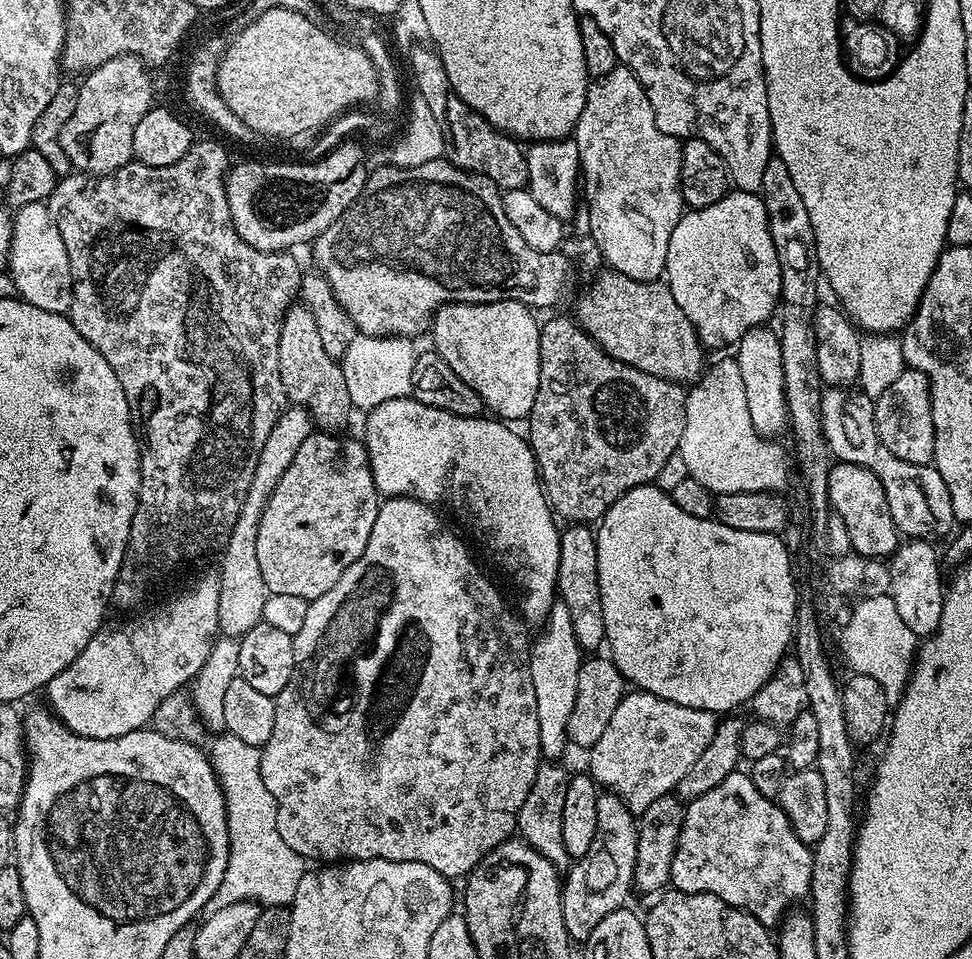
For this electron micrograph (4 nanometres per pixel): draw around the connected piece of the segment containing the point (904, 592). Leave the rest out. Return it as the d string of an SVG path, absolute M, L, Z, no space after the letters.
M907 539L897 545L888 562L891 572L888 595L897 607L902 622L918 638L927 638L935 633L942 618L946 588L942 582L940 560L935 548L931 541Z

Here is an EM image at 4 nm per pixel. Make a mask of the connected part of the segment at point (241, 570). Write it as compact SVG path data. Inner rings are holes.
M289 406L284 409L278 422L274 422L270 435L262 446L262 454L258 454L258 466L254 466L254 478L250 478L250 490L246 492L238 522L234 522L228 545L222 549L219 557L218 622L219 631L225 637L245 636L255 624L263 621L263 606L266 605L270 593L262 578L262 569L258 566L258 526L266 510L266 502L270 502L270 494L274 494L274 486L278 486L282 474L286 474L286 466L294 462L298 446L302 446L302 442L306 442L306 438L310 438L313 431L312 415L307 408Z

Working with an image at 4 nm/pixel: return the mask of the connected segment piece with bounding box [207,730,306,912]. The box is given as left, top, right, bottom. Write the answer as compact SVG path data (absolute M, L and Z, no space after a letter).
M227 730L215 737L210 748L212 768L220 783L220 789L226 802L226 818L230 834L230 858L226 862L226 874L222 874L222 886L214 890L214 898L210 898L208 912L226 910L226 906L234 906L243 900L254 900L261 906L283 908L291 905L294 894L298 894L298 882L302 882L306 871L306 861L303 856L290 850L286 842L282 842L282 834L278 834L278 806L274 802L274 794L266 790L266 782L262 782L260 769L261 749L242 742L242 738L234 738Z

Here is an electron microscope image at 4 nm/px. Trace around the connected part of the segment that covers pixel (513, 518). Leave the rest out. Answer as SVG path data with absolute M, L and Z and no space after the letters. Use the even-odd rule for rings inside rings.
M403 396L402 398L394 398L390 402L382 402L382 406L371 409L367 413L368 421L364 424L364 433L362 439L364 447L368 449L368 461L370 462L370 470L372 477L376 483L376 489L380 492L381 497L390 496L414 496L417 500L423 500L425 504L433 506L441 506L440 504L448 503L450 507L456 508L456 516L465 524L466 527L472 528L472 532L488 547L490 555L496 559L496 564L520 587L520 604L524 607L522 616L529 625L543 625L551 612L552 604L558 600L556 590L556 579L558 578L558 554L560 553L560 535L557 521L554 519L552 505L548 503L548 497L544 494L544 485L541 484L539 475L536 471L536 459L532 453L527 439L523 435L520 436L515 432L515 427L509 426L507 423L501 422L496 418L489 418L487 415L479 416L459 416L458 414L450 414L446 410L438 410L434 406L426 406L422 402L412 399L411 396Z

